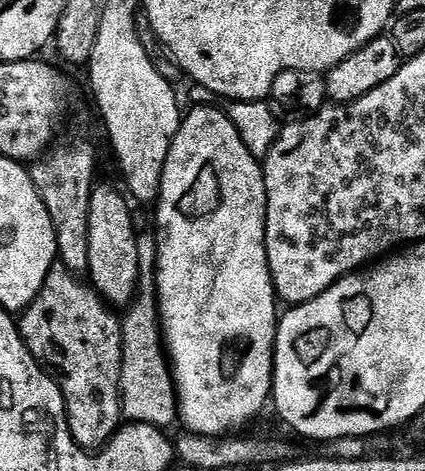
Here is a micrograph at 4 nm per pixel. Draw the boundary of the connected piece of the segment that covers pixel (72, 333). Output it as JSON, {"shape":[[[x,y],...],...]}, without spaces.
{"shape":[[[57,262],[53,264],[50,274],[46,274],[46,282],[42,282],[42,290],[36,295],[34,302],[30,302],[30,306],[19,313],[18,327],[20,330],[20,337],[23,338],[24,345],[30,350],[33,360],[46,369],[48,376],[60,388],[60,393],[64,399],[64,411],[68,414],[68,428],[72,432],[72,437],[74,438],[76,445],[85,450],[99,450],[103,448],[122,427],[122,413],[120,410],[120,375],[122,374],[123,330],[121,328],[121,317],[117,315],[109,305],[101,300],[100,295],[96,293],[95,288],[89,286],[75,273],[69,272],[67,266]]]}

